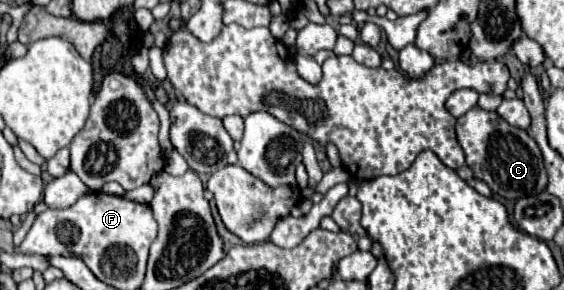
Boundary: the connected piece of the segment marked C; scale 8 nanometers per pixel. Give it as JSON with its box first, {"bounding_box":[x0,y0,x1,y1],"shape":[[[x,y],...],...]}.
{"bounding_box":[456,106,548,200],"shape":[[[474,106],[470,112],[466,112],[464,116],[460,116],[456,120],[456,136],[458,142],[466,154],[466,164],[472,168],[474,176],[484,180],[490,188],[492,194],[498,198],[510,198],[510,200],[518,200],[524,196],[534,196],[546,190],[548,178],[546,178],[546,170],[544,170],[544,162],[542,162],[542,154],[538,144],[528,136],[526,130],[520,128],[512,128],[510,124],[506,124],[504,120],[500,120],[500,116],[496,112],[486,112],[478,106]]]}

